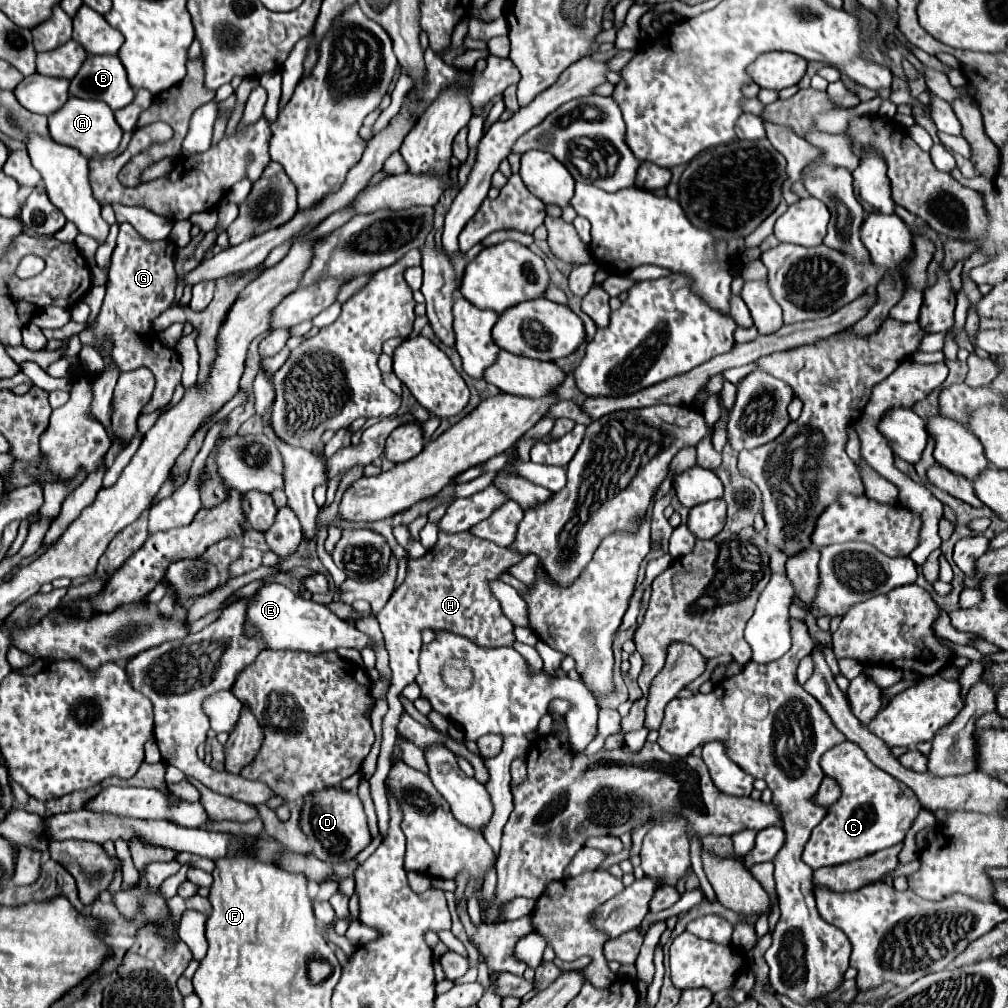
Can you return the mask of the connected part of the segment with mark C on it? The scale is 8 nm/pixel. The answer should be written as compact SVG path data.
M850 740L834 746L822 756L822 770L826 776L838 780L842 796L828 808L826 816L812 830L812 836L806 842L802 860L812 870L870 856L906 838L920 812L920 800L906 784L874 766L868 756L862 754L860 746Z

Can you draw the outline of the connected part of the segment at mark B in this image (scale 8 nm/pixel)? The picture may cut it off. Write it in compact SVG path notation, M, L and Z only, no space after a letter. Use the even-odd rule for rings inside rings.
M88 56L72 78L70 94L106 102L112 110L120 110L134 98L126 70L118 56Z

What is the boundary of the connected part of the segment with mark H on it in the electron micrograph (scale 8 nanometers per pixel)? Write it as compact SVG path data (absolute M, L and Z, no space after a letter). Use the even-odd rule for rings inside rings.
M440 532L438 542L418 560L408 562L408 574L404 584L390 596L388 604L378 614L378 622L386 640L386 648L390 652L390 670L392 670L391 686L386 694L388 712L382 721L382 750L378 756L378 768L370 778L372 800L376 806L378 826L382 838L388 834L390 814L388 814L388 798L384 794L384 780L388 774L388 760L396 742L397 725L404 708L398 694L414 682L419 673L418 659L422 646L422 628L432 630L454 630L482 646L512 646L514 642L514 624L502 614L498 600L492 596L488 588L488 578L496 580L508 566L520 562L520 556L510 552L508 548L500 548L494 542L486 542L482 538L474 538L470 532L444 534Z

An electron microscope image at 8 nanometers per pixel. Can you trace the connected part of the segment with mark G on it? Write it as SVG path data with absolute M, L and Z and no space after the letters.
M120 224L120 234L116 248L112 252L112 266L108 274L108 286L106 286L106 298L102 304L102 310L98 314L98 320L94 328L86 328L80 332L82 344L94 346L100 344L100 354L104 356L104 362L108 366L108 356L102 348L104 336L110 334L114 342L112 360L120 366L120 370L134 370L138 366L148 366L156 376L156 388L152 394L152 400L146 404L144 414L154 412L162 406L166 406L172 400L174 388L180 382L182 376L182 364L176 350L162 346L158 338L154 338L152 320L162 314L166 308L172 306L174 300L174 288L176 288L176 272L174 272L174 254L176 244L168 240L156 240L148 242L142 238L132 224Z

